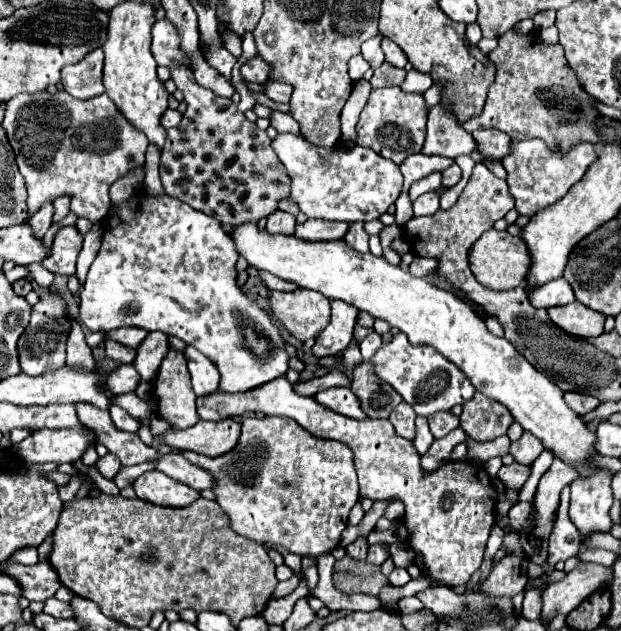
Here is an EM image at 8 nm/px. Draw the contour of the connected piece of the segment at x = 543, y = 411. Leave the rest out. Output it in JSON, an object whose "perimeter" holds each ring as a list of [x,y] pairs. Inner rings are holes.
{"perimeter":[[[245,223],[245,227],[237,227],[237,231],[233,231],[233,241],[237,245],[239,255],[243,255],[249,261],[249,265],[269,271],[285,281],[293,281],[299,287],[319,291],[327,299],[339,299],[339,301],[345,301],[347,305],[357,307],[359,311],[367,311],[373,317],[381,317],[391,327],[397,327],[399,331],[403,331],[411,343],[433,345],[441,355],[445,355],[451,363],[455,363],[471,379],[471,383],[475,385],[477,391],[481,391],[489,399],[505,405],[511,411],[513,419],[525,431],[529,431],[537,439],[541,439],[543,447],[547,451],[551,451],[553,457],[575,467],[579,477],[589,477],[593,471],[601,469],[601,467],[593,465],[593,459],[597,457],[597,451],[595,451],[597,437],[593,431],[589,431],[589,427],[585,425],[581,415],[577,415],[573,409],[569,409],[569,405],[563,399],[563,391],[555,383],[551,383],[545,375],[541,375],[535,367],[531,367],[529,361],[523,355],[519,355],[505,337],[495,337],[493,333],[489,333],[489,329],[485,327],[485,321],[469,305],[459,301],[453,293],[433,287],[427,279],[413,277],[407,269],[395,267],[395,265],[387,263],[383,257],[375,257],[371,253],[357,253],[343,239],[333,241],[333,243],[301,243],[301,241],[293,239],[293,235],[289,235],[289,237],[287,235],[269,235],[265,229],[259,231],[257,223],[253,223],[253,225]]]}

